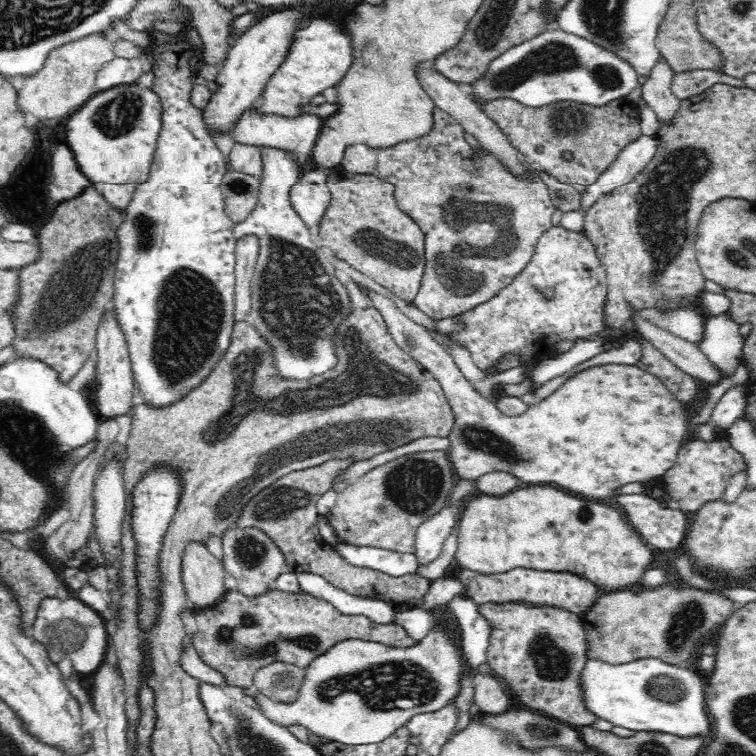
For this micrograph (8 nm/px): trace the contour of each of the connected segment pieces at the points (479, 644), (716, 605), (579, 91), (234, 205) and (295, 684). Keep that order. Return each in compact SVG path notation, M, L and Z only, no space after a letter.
M465 593L456 595L450 612L454 614L462 631L462 656L468 670L478 674L480 666L487 663L487 648L490 646L490 624L480 613L479 605L468 599Z
M667 583L641 592L624 588L604 593L594 602L590 612L580 617L586 629L587 658L618 665L658 657L682 667L690 660L692 651L702 644L702 638L723 626L736 610L735 603L719 592L674 588Z
M555 27L496 56L488 64L486 74L472 82L466 90L473 100L478 98L475 101L512 99L524 106L538 108L560 100L606 106L613 101L625 100L636 86L638 73L630 63L594 41Z
M227 170L223 176L221 192L225 201L226 214L232 222L240 223L258 204L260 178Z
M276 662L259 669L252 683L258 692L270 700L290 703L297 699L300 686L306 677L304 669L292 664Z

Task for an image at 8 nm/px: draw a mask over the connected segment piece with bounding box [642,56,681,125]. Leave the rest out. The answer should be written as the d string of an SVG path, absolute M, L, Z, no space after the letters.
M664 56L651 68L643 86L643 99L656 113L661 124L670 124L681 106L681 100L671 91L671 82L677 72Z

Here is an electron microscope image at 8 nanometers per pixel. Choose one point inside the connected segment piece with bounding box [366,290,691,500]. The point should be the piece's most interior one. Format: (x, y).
(606, 426)

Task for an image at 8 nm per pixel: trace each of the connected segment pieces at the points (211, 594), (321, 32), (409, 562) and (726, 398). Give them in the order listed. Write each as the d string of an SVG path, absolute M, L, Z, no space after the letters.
M186 543L181 560L181 579L192 607L206 610L218 604L227 591L224 587L223 561L212 555L206 545Z
M309 18L293 34L293 41L285 61L266 83L255 106L257 113L294 119L294 116L300 116L304 112L302 108L309 104L314 96L322 94L326 88L336 86L347 72L353 71L355 66L351 38L343 28L342 22Z
M350 544L334 545L336 551L348 560L348 563L358 567L372 568L390 576L404 576L415 572L416 557L410 553L397 553L371 546L354 546Z
M744 384L729 388L713 408L709 423L728 429L734 421L742 419L747 405L747 394Z

